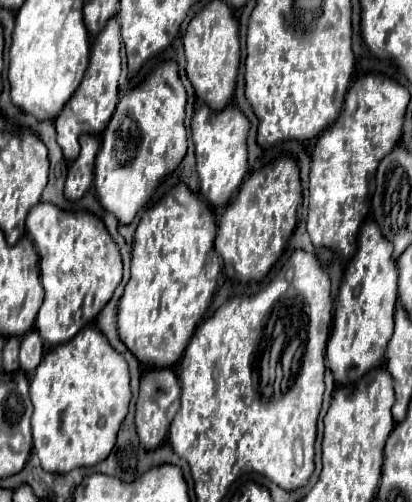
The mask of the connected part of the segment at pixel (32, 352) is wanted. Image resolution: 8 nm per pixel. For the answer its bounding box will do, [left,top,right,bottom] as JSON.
[19,329,45,373]

